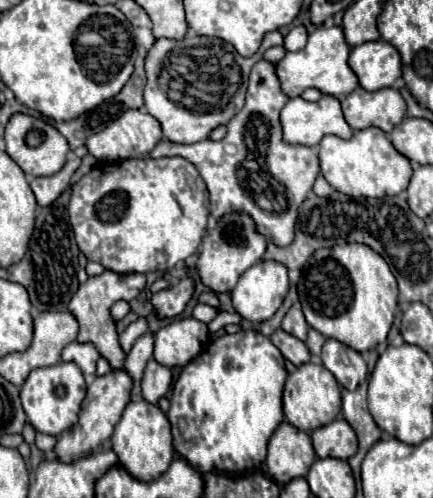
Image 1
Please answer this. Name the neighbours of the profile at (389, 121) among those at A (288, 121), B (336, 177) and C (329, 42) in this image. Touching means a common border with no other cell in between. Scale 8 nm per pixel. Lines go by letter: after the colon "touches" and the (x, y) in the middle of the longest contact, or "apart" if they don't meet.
A: touches (344, 116)
B: touches (372, 126)
C: touches (350, 92)

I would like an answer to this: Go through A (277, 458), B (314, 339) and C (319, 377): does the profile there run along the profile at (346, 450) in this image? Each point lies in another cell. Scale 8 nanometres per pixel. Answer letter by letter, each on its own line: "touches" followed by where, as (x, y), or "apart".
A: touches (312, 445)
B: apart
C: touches (324, 425)

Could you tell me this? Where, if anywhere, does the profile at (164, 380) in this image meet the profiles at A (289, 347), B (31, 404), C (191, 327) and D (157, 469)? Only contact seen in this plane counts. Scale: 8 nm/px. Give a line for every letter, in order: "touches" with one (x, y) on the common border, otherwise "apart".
A: apart
B: apart
C: touches (161, 363)
D: touches (149, 401)

